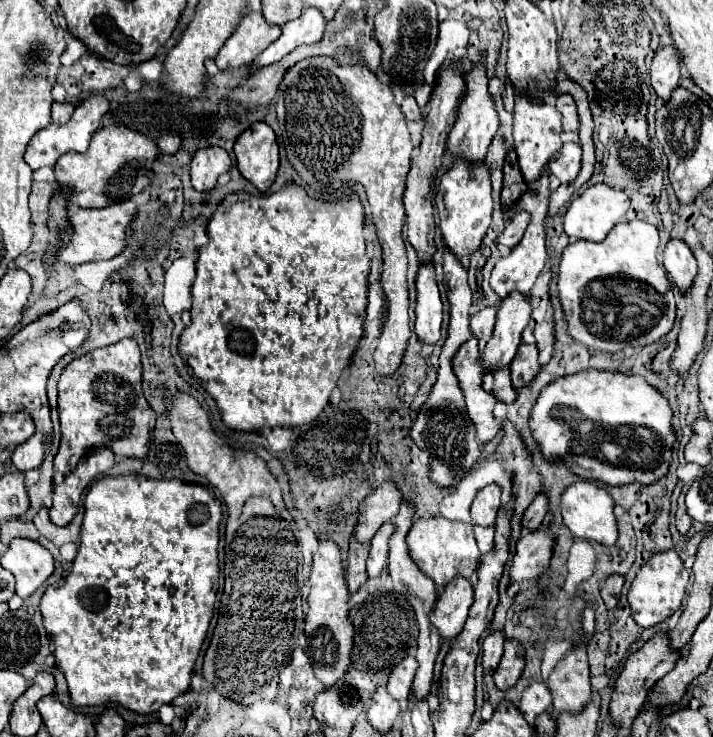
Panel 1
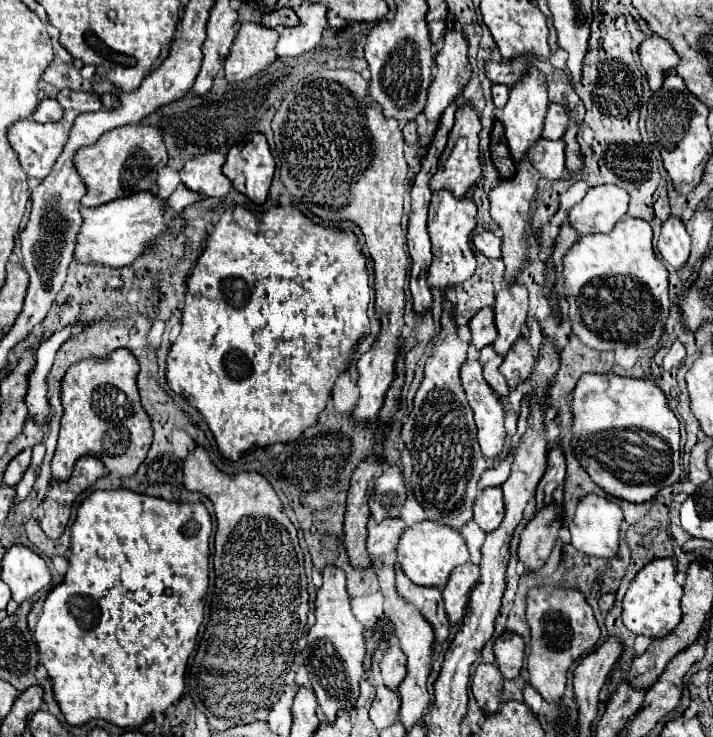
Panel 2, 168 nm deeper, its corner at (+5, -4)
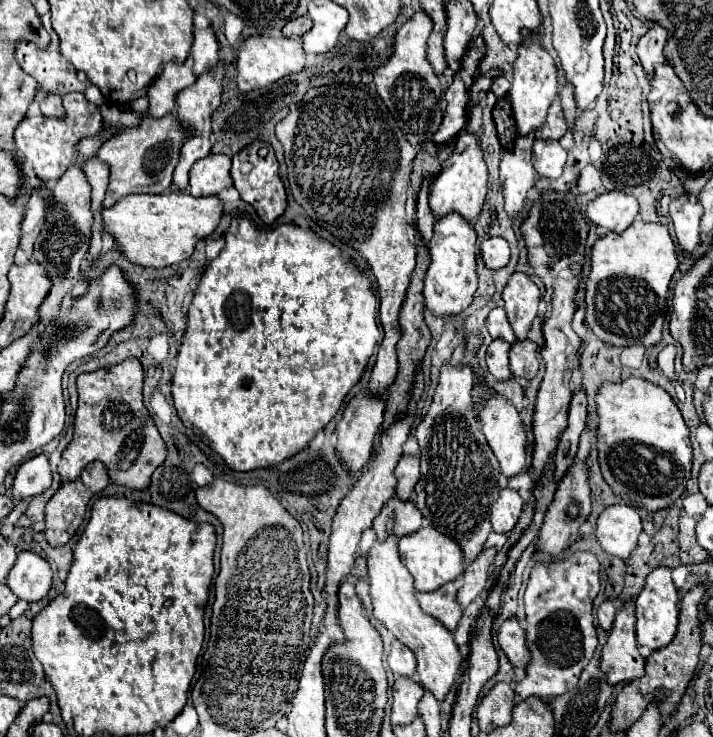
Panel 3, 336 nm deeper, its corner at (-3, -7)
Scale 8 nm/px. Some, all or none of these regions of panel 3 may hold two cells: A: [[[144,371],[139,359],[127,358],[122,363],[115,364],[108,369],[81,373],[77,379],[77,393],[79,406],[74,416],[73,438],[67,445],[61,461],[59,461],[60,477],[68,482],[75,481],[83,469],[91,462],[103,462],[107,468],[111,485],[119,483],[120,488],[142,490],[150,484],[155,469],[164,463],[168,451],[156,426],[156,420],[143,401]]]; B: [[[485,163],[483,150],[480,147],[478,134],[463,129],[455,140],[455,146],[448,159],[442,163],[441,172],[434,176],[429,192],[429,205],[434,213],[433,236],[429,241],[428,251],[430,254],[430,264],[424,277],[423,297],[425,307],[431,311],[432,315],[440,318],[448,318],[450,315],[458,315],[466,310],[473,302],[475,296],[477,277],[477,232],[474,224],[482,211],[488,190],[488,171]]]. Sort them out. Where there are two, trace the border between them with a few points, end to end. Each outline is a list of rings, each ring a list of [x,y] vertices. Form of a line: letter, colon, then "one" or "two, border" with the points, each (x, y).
A: one
B: two, border (436, 220), (450, 211), (455, 211), (472, 223)

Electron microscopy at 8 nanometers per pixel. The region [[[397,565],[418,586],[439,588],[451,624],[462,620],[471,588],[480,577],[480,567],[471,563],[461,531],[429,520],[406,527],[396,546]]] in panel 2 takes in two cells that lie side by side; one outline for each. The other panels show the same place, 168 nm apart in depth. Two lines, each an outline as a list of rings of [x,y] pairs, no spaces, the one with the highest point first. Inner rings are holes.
[[[429,520],[406,527],[396,546],[397,565],[409,580],[418,586],[444,590],[454,568],[470,561],[470,554],[461,531]]]
[[[471,561],[452,570],[447,585],[442,590],[442,600],[452,625],[462,620],[470,590],[477,584],[479,577],[480,567]]]

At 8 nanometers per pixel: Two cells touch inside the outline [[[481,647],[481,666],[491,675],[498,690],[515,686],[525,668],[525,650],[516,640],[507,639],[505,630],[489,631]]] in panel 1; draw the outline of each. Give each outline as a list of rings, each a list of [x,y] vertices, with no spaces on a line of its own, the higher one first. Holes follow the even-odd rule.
[[[503,629],[490,630],[488,636],[484,638],[482,646],[480,646],[481,666],[484,667],[486,675],[493,674],[493,670],[498,666],[504,652],[504,643],[507,643],[507,637]]]
[[[507,639],[498,666],[491,674],[498,690],[509,690],[515,686],[525,668],[525,650],[516,640]]]

